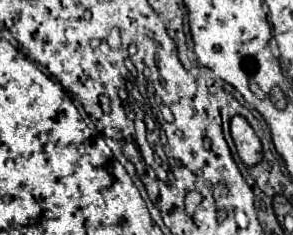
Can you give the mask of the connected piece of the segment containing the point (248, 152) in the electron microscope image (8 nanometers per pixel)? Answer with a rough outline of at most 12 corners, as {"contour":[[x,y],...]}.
{"contour":[[241,115],[231,137],[245,165],[261,161],[261,141]]}

